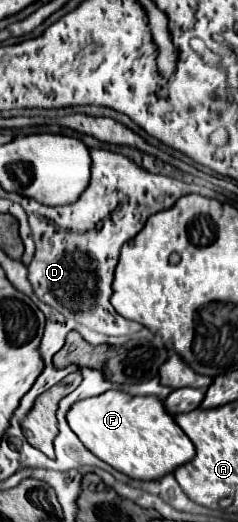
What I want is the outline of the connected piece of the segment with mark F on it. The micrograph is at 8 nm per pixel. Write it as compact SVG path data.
M110 390L96 398L80 400L68 412L68 426L94 456L134 480L158 480L194 458L194 444L182 428L178 428L174 418L170 418L164 404L156 396L130 396L126 392Z

